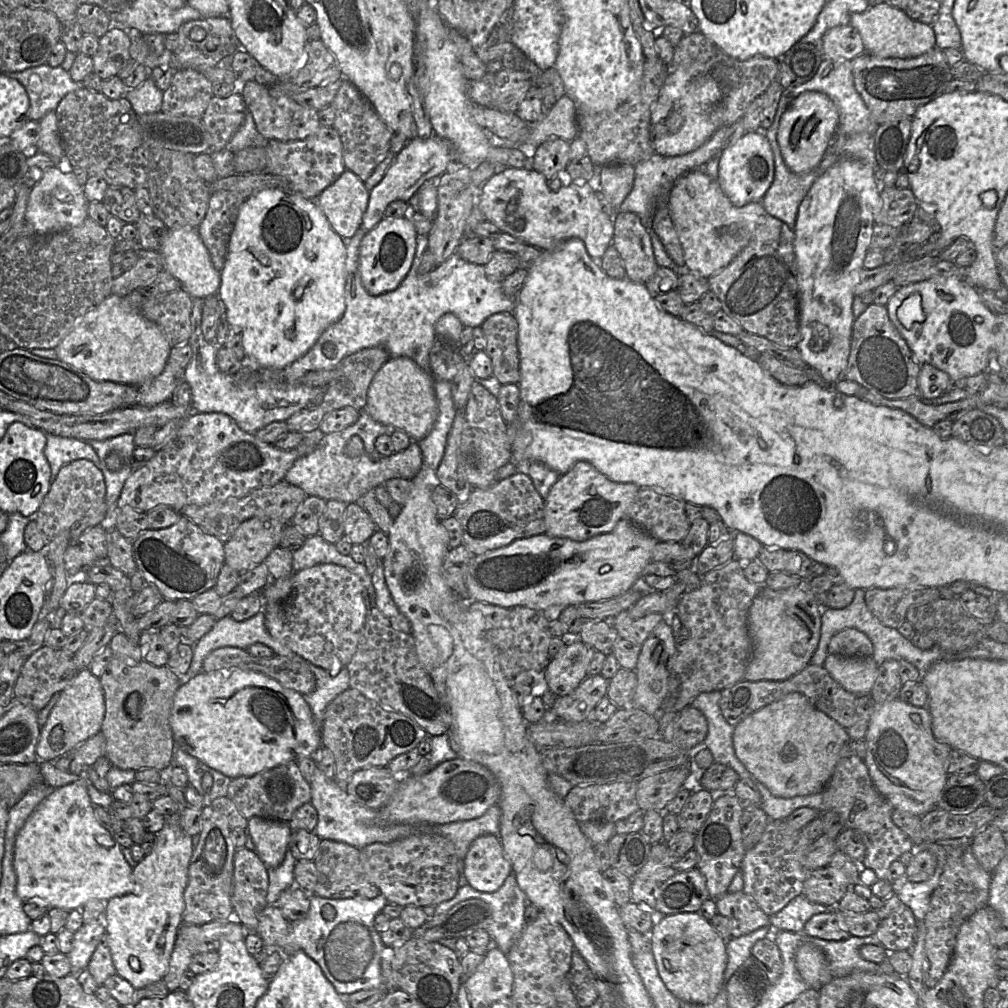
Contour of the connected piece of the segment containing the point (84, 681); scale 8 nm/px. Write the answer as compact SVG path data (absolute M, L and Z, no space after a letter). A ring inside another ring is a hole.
M88 669L80 670L60 692L57 703L52 708L46 723L41 727L35 750L38 761L52 762L72 752L87 739L100 732L104 715L104 691L99 678Z

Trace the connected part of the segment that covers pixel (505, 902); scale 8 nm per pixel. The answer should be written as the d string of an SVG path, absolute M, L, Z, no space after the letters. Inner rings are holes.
M511 874L506 878L503 885L495 892L486 893L480 892L470 885L461 887L459 881L459 889L455 896L435 906L434 916L439 916L450 910L454 905L467 900L467 899L480 899L486 902L491 909L492 920L486 931L488 932L491 939L495 942L496 946L506 955L514 943L520 937L524 927L524 911L529 903L526 894L520 889L516 881L516 876Z

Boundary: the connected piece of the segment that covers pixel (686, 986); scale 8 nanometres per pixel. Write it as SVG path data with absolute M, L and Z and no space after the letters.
M698 912L657 917L649 933L649 942L659 976L674 996L696 1005L707 1005L713 1002L722 986L727 966L727 952L726 941L713 929L710 921Z

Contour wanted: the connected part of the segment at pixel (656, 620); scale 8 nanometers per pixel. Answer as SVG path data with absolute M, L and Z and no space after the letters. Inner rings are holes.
M622 611L615 617L606 618L603 621L613 627L621 638L641 646L663 620L664 615L661 613L651 613L641 618L633 618L628 611Z

